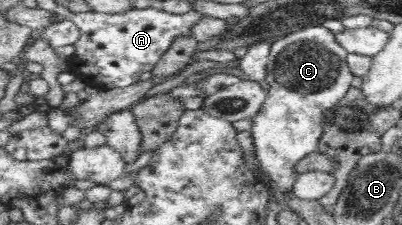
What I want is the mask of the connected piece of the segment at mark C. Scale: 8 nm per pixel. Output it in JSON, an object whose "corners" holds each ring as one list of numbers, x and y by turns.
{"corners":[[322,26,305,27,278,38,272,43,268,62,266,83,270,85,266,101,261,110,252,118,249,130,252,137,254,154,259,161,260,170,285,192,292,192,293,183,299,176,294,166,310,153,318,151,319,142,324,134,324,122,330,112,340,106,340,100,348,96,352,88,354,74,347,64,346,50,336,42,335,34]]}

